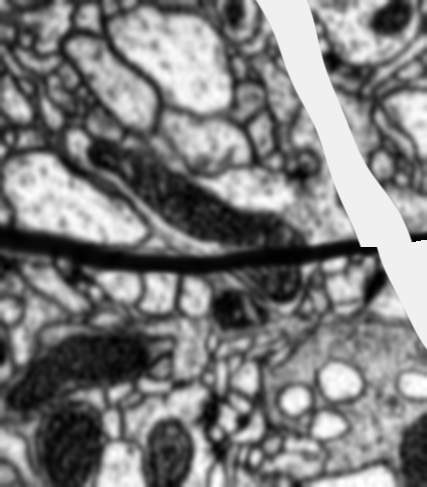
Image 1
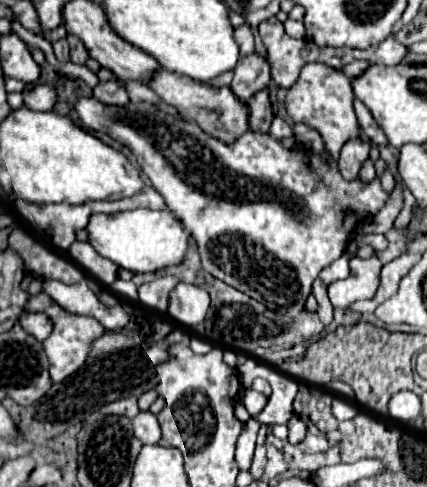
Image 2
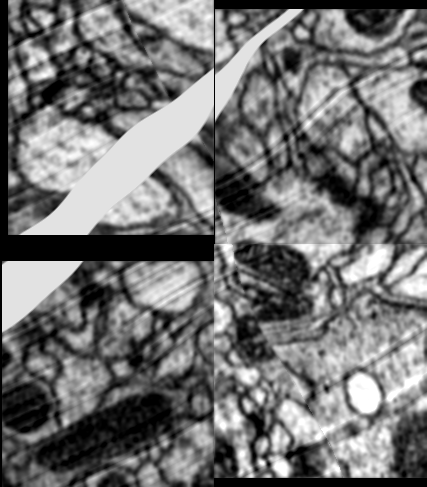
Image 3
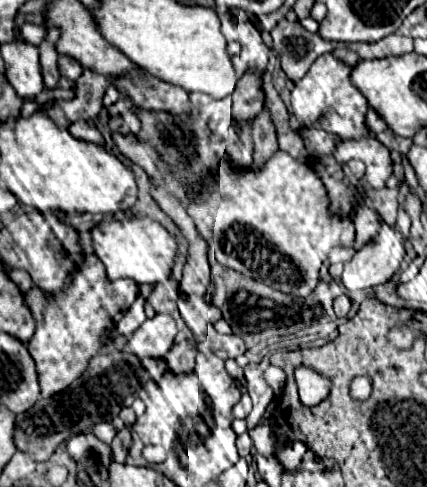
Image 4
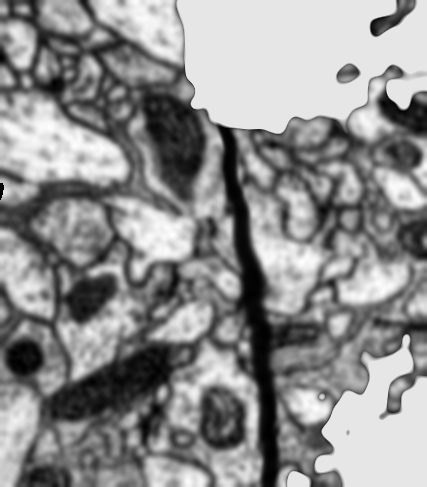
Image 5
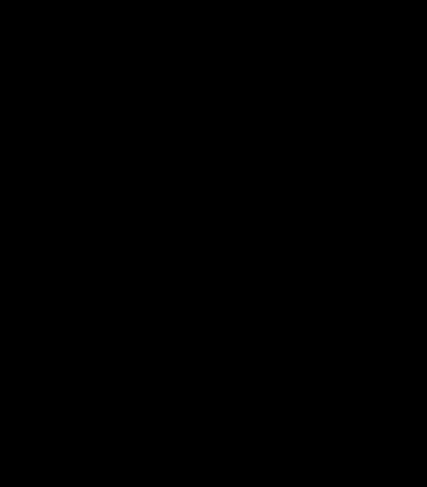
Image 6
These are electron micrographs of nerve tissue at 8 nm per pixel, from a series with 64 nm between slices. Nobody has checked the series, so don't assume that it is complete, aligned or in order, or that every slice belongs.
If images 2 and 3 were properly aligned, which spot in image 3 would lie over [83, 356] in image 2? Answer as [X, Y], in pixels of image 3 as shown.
[89, 402]

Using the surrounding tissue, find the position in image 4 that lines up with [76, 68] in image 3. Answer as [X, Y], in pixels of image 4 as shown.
[66, 83]

